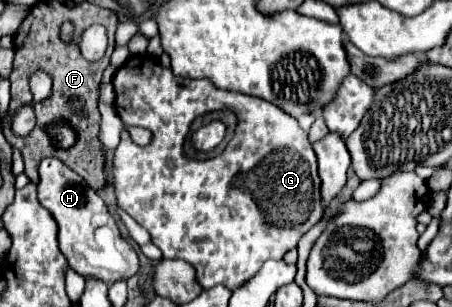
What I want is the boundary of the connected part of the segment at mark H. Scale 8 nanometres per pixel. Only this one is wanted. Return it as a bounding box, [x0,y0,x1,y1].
[39,159,139,285]

